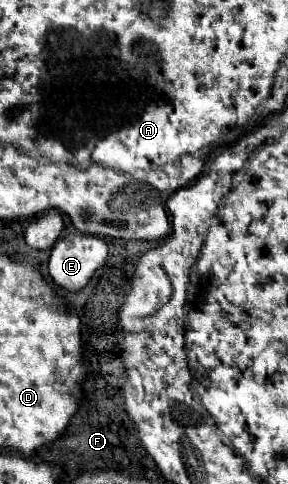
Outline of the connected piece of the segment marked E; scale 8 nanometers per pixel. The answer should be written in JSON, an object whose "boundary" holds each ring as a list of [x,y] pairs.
{"boundary":[[[83,233],[61,237],[49,257],[47,271],[55,285],[65,291],[83,289],[93,273],[105,263],[107,245],[103,239]]]}

